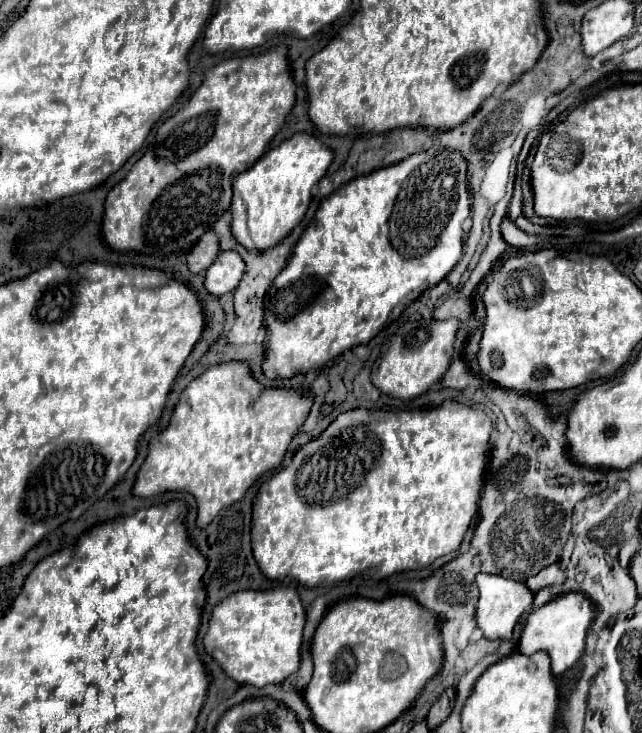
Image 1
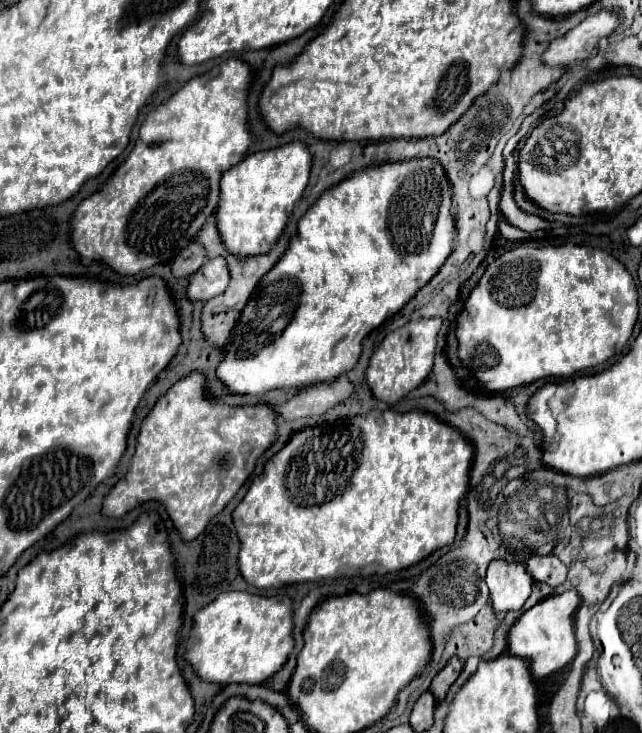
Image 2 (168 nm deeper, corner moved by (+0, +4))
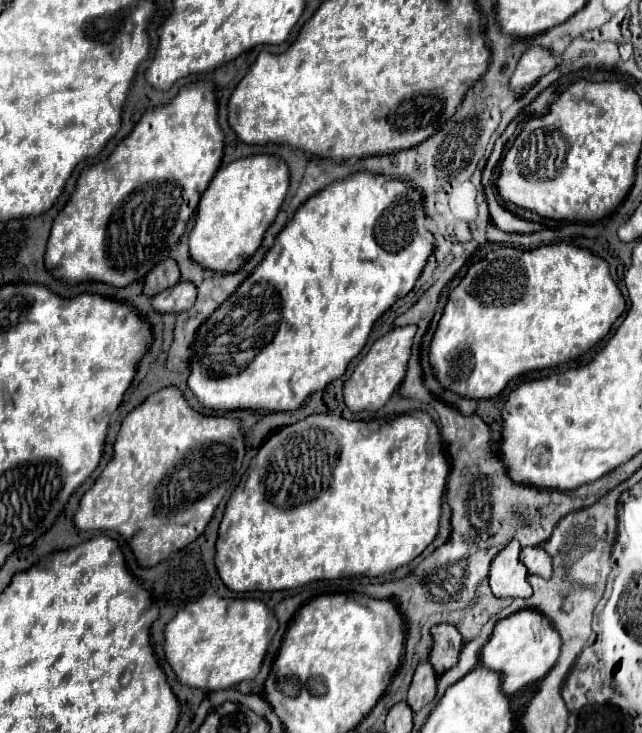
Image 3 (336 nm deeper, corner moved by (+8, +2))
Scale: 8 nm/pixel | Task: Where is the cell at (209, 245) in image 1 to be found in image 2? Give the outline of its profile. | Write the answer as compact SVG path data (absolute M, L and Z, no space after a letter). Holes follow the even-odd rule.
M191 242L183 252L179 252L179 256L175 258L171 272L177 278L189 278L193 272L197 272L203 262L207 260L207 252L199 242Z

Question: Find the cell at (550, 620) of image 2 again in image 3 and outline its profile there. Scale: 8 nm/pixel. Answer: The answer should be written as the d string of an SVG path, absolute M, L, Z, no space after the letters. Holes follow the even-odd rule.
M521 610L495 624L491 638L479 650L479 664L501 674L501 690L503 694L511 696L523 686L539 682L557 662L559 654L559 634L555 634L551 622L547 622L547 618L543 618L543 614L539 614L537 610Z

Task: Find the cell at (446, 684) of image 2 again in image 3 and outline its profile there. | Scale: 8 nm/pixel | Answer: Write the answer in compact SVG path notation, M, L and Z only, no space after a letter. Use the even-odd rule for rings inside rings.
M453 624L433 626L431 636L433 636L433 646L429 652L429 662L435 666L437 674L443 674L445 670L455 666L457 656L463 648L463 638Z

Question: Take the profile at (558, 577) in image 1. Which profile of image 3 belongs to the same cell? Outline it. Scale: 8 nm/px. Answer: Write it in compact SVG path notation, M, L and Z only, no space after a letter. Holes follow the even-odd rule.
M523 548L519 560L527 566L529 574L537 574L537 576L551 576L551 556L541 548Z

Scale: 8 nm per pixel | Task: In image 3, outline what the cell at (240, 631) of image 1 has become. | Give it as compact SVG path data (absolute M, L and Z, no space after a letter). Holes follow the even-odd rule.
M207 596L181 608L165 626L165 658L183 686L207 692L225 690L257 676L277 628L277 618L259 600Z

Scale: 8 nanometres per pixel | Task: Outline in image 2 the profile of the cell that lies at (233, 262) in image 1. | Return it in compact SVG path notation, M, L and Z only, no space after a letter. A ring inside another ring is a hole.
M221 256L211 258L207 260L207 264L203 264L203 268L199 268L199 272L191 276L187 296L191 300L209 300L225 292L225 288L229 286L229 280L231 280L231 272L229 272L227 260Z

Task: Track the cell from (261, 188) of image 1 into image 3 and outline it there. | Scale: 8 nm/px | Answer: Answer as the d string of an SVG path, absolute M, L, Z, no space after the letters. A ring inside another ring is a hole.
M257 154L221 166L197 206L195 224L189 234L191 260L213 272L237 272L261 246L263 234L275 220L287 188L289 168L277 156Z

